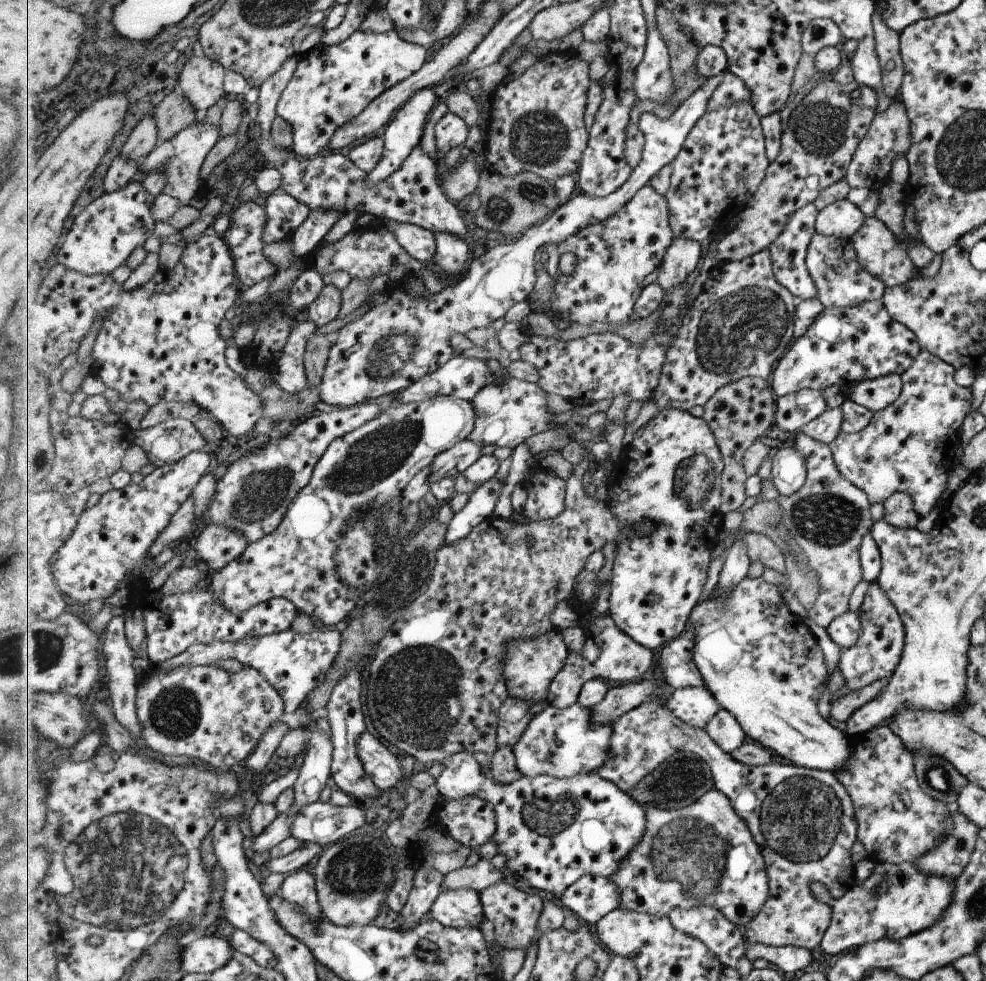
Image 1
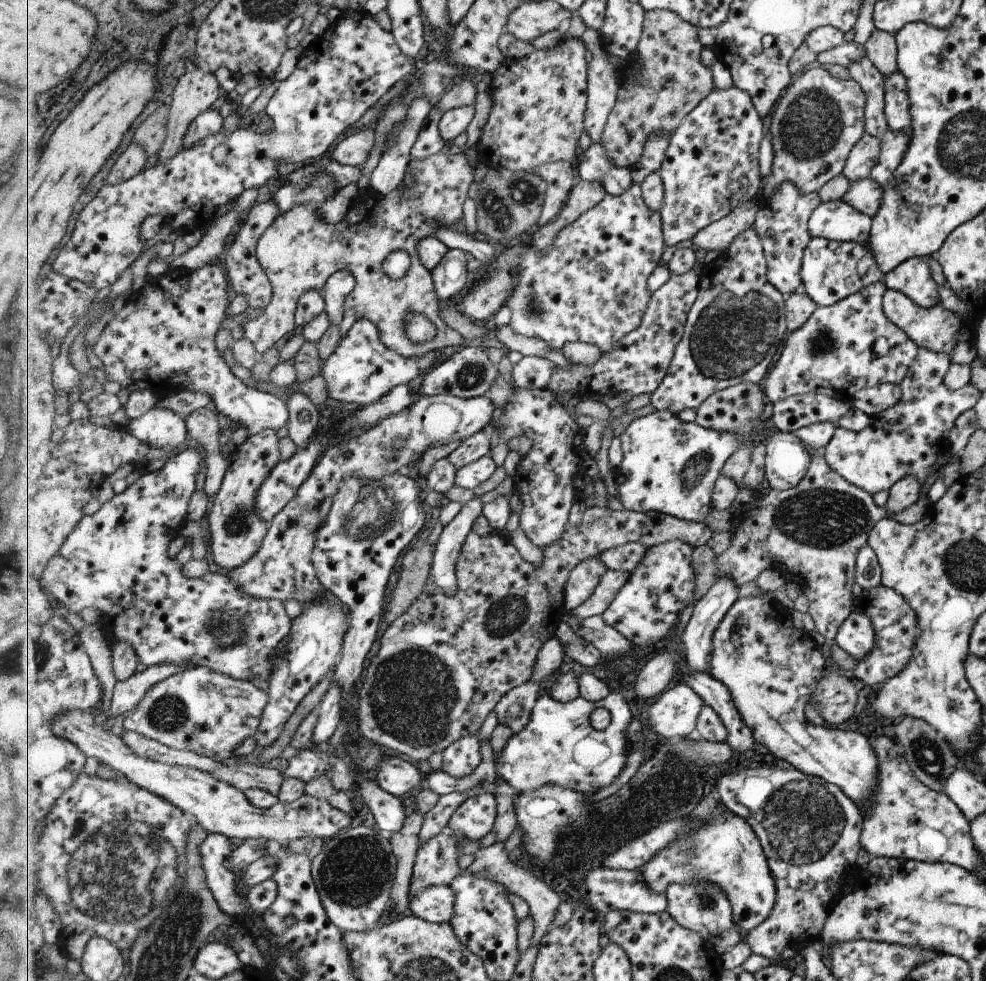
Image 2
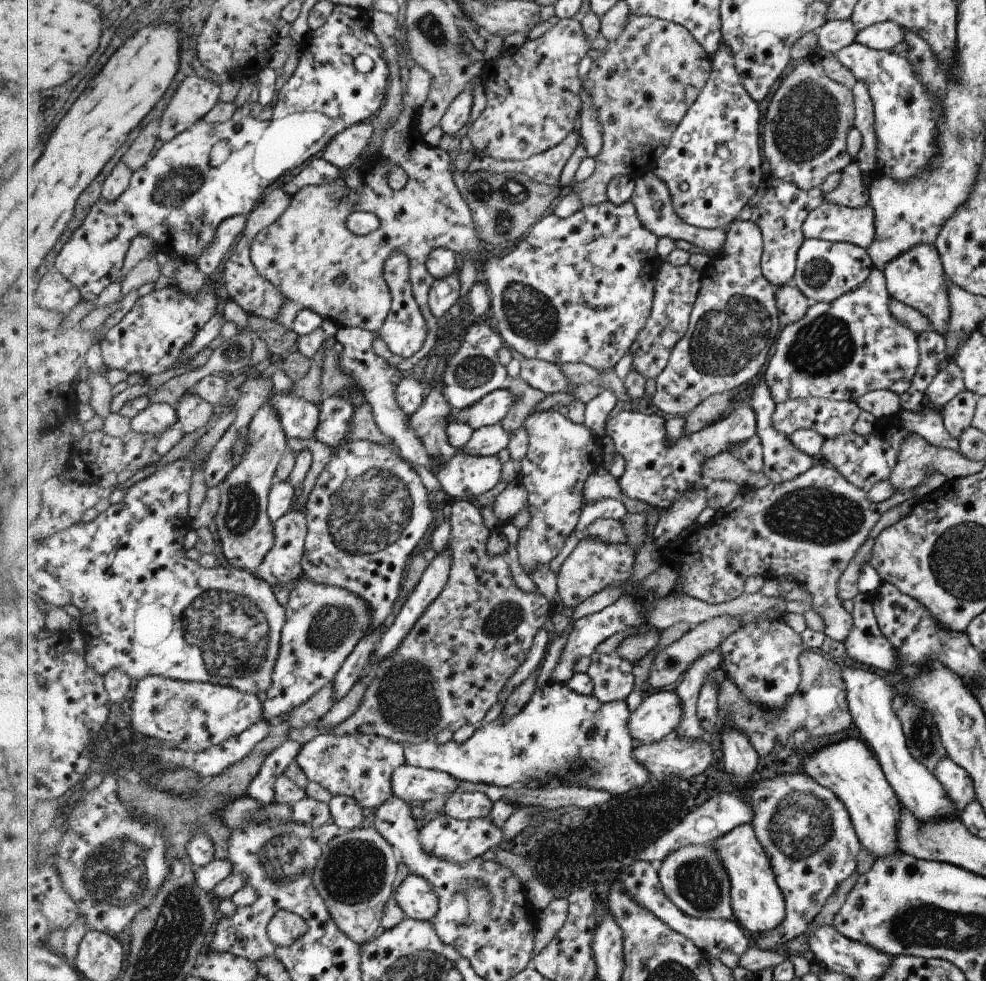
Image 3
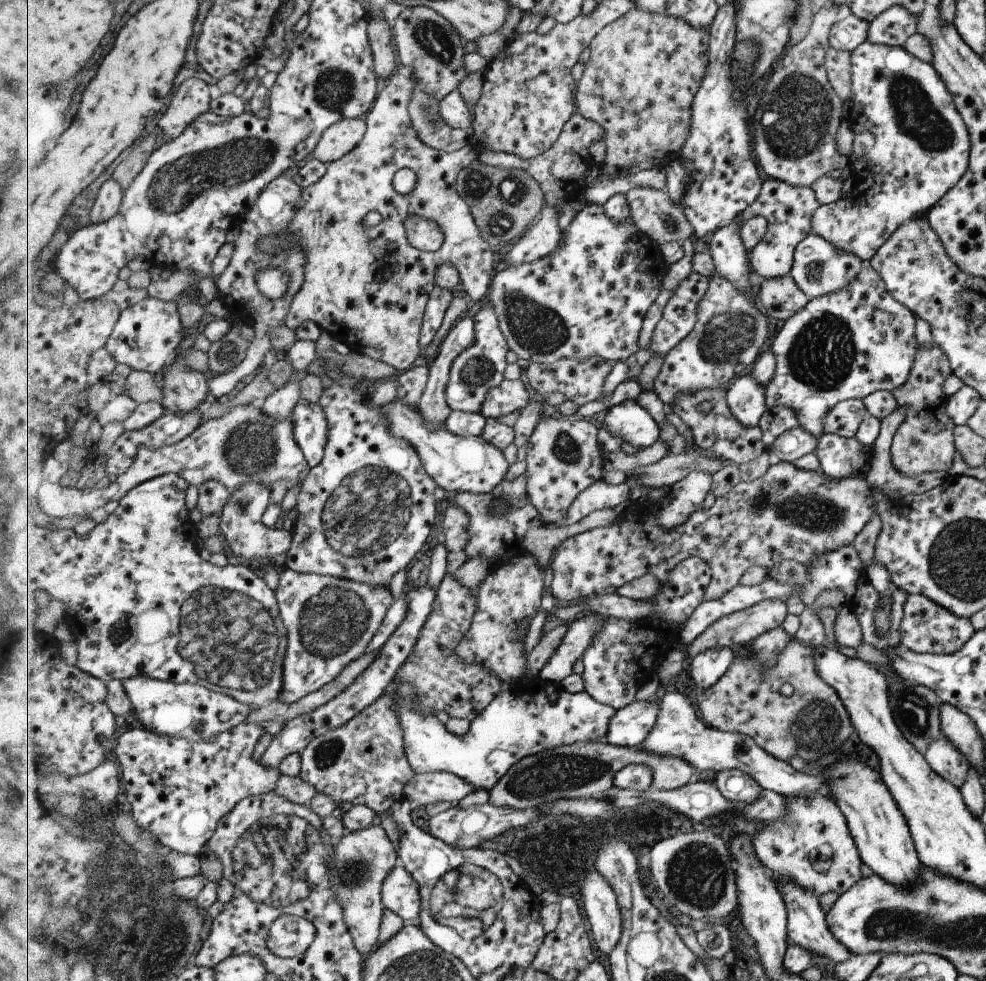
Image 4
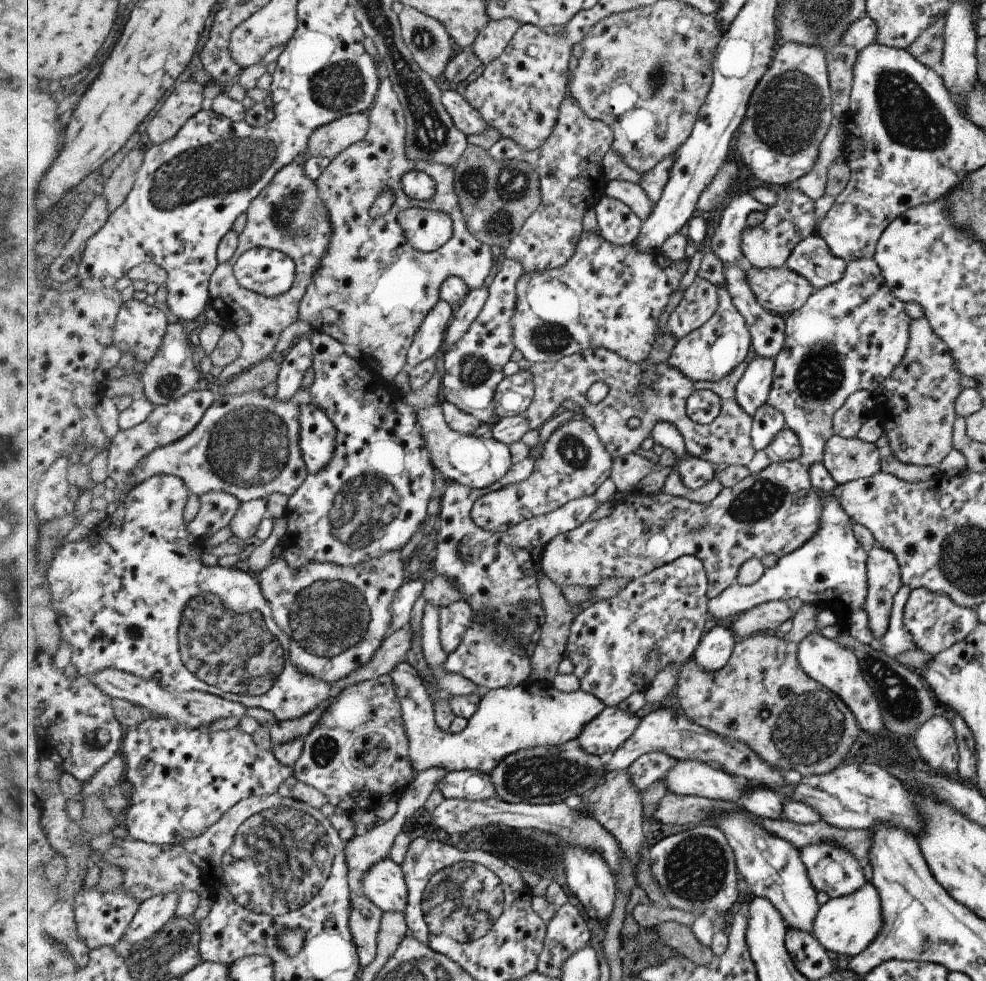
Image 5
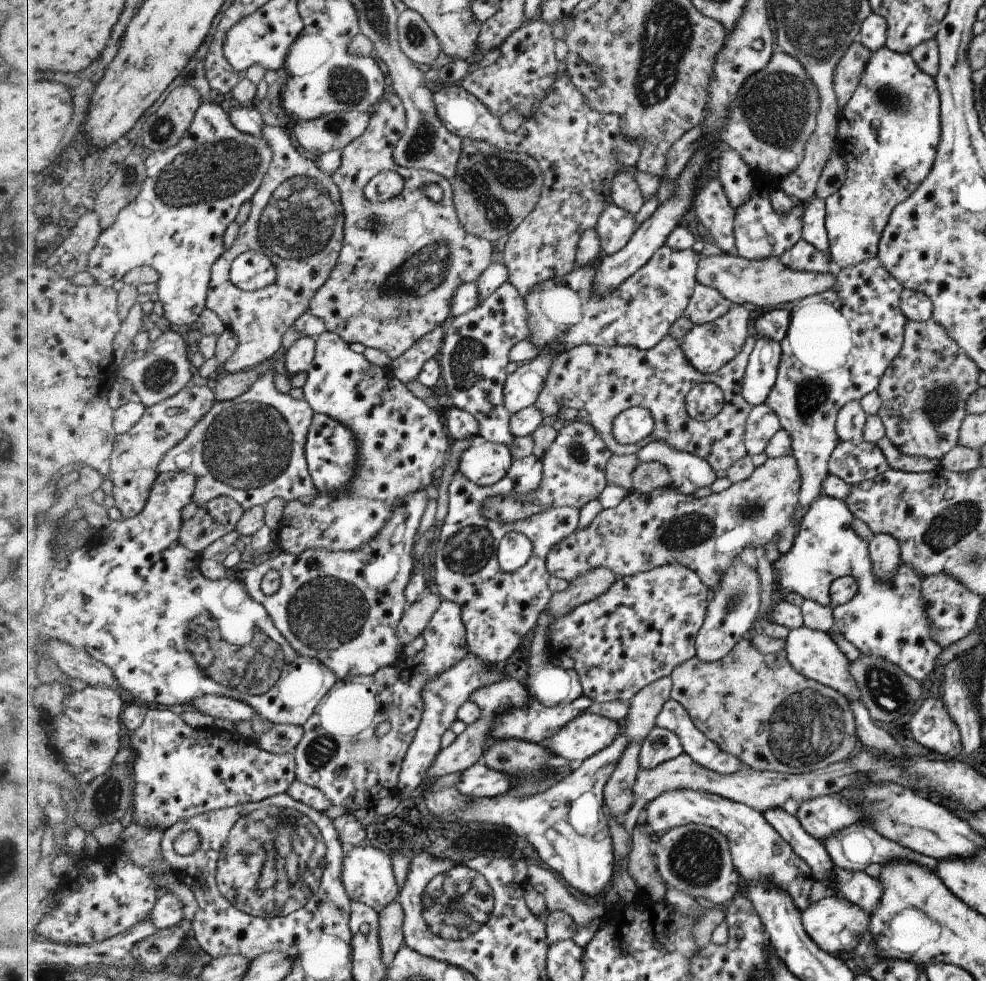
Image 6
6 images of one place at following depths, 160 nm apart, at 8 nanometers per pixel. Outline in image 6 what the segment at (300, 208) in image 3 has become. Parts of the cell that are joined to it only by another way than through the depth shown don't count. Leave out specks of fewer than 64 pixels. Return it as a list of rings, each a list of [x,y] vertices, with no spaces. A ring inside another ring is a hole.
[[[388,92],[371,113],[365,134],[342,151],[342,163],[331,176],[341,190],[346,212],[345,246],[329,280],[316,292],[310,304],[310,311],[325,321],[329,331],[344,337],[349,344],[359,342],[365,347],[382,350],[393,360],[404,355],[423,335],[449,318],[453,295],[462,284],[476,283],[481,278],[492,266],[495,252],[489,240],[470,233],[461,224],[451,180],[435,171],[412,169],[396,163],[394,151],[407,127],[404,101],[397,93]],[[386,170],[397,172],[404,180],[404,188],[396,197],[382,203],[371,203],[363,190],[371,178]],[[433,183],[440,184],[444,190],[440,203],[425,196],[424,188]]]

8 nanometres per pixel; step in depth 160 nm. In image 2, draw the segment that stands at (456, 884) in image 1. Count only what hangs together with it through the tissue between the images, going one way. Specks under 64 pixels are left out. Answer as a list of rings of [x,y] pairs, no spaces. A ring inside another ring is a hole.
[[[495,843],[490,847],[483,847],[474,854],[474,861],[467,868],[468,872],[480,877],[498,882],[504,885],[507,890],[512,893],[522,896],[529,904],[533,905],[533,920],[534,920],[534,937],[532,940],[533,945],[540,945],[542,938],[549,933],[554,924],[557,911],[560,909],[562,898],[561,895],[553,888],[547,886],[546,882],[539,880],[537,876],[530,875],[529,870],[517,868],[511,860],[509,854],[505,852],[505,844]]]

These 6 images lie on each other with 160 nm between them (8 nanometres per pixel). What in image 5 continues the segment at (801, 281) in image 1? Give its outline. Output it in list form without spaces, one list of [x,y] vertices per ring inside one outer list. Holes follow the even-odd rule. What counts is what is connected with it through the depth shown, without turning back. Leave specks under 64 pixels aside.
[[[795,185],[784,188],[777,196],[777,202],[769,210],[766,220],[757,227],[749,227],[743,231],[742,251],[746,264],[757,269],[781,269],[791,250],[807,236],[814,235],[816,221],[814,218],[813,202]]]

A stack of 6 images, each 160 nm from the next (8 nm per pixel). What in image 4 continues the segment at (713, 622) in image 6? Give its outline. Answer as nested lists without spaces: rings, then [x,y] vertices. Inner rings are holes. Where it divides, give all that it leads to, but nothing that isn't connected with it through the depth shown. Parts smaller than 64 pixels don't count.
[[[711,648],[695,656],[690,664],[690,676],[697,688],[711,688],[717,684],[735,660],[731,648]]]

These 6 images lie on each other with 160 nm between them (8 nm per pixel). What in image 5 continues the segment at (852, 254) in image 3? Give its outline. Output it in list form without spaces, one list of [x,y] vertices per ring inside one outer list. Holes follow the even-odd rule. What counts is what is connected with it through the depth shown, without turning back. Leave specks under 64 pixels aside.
[[[814,234],[803,238],[791,250],[785,268],[804,277],[813,290],[820,290],[844,276],[847,262],[835,257],[825,242]]]

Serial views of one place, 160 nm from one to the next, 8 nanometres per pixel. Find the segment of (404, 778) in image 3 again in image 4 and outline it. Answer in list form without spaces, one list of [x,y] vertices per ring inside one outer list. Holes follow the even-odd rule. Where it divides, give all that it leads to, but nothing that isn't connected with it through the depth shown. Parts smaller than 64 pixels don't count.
[[[448,772],[433,773],[417,773],[415,778],[409,782],[405,788],[405,796],[414,805],[427,806],[427,804],[435,804],[435,802],[449,802],[451,804],[459,804],[461,800],[465,800],[477,790],[477,786],[473,786],[469,780],[461,778],[457,774]]]

